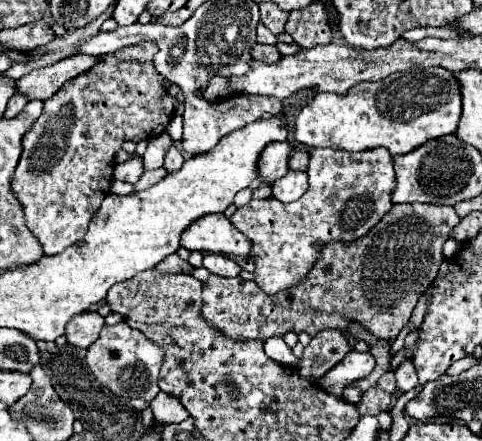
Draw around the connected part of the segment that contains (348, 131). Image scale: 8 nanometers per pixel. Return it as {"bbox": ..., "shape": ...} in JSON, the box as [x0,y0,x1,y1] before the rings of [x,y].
{"bbox":[293,67,461,157],"shape":[[[439,67],[409,69],[401,73],[391,73],[387,79],[381,79],[375,83],[365,81],[361,85],[355,85],[353,89],[349,89],[345,97],[335,93],[319,93],[295,117],[293,137],[295,141],[307,147],[331,147],[331,149],[343,149],[349,153],[385,147],[391,153],[391,157],[397,157],[417,149],[419,145],[425,145],[431,139],[455,133],[459,117],[461,117],[461,93],[451,71],[445,71]]]}

